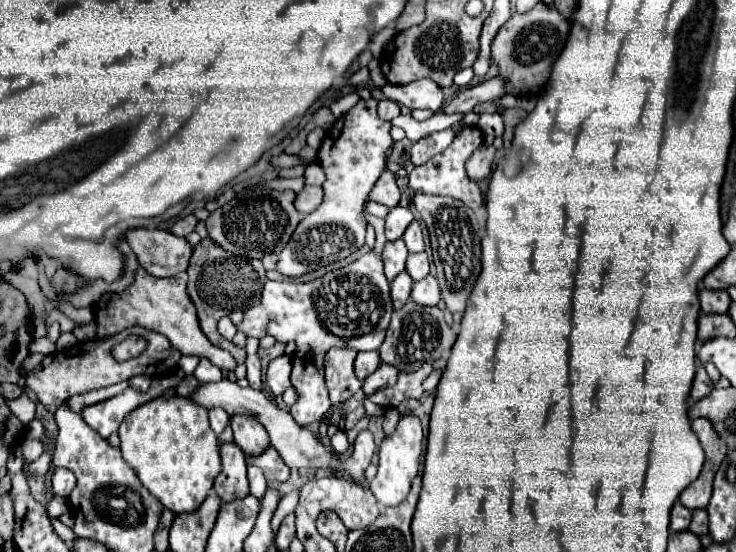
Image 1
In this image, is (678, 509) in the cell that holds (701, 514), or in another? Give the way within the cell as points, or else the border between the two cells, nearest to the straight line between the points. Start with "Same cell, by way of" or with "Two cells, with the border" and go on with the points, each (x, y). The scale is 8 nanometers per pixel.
Two cells, with the border (688, 530), (692, 519), (692, 512)

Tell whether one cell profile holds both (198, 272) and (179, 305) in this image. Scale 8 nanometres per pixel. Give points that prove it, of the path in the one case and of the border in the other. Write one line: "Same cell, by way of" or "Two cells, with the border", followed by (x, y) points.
Two cells, with the border (185, 273), (188, 278), (186, 290), (190, 300), (193, 302), (194, 308), (196, 308), (197, 322), (201, 326), (205, 337), (215, 347)

